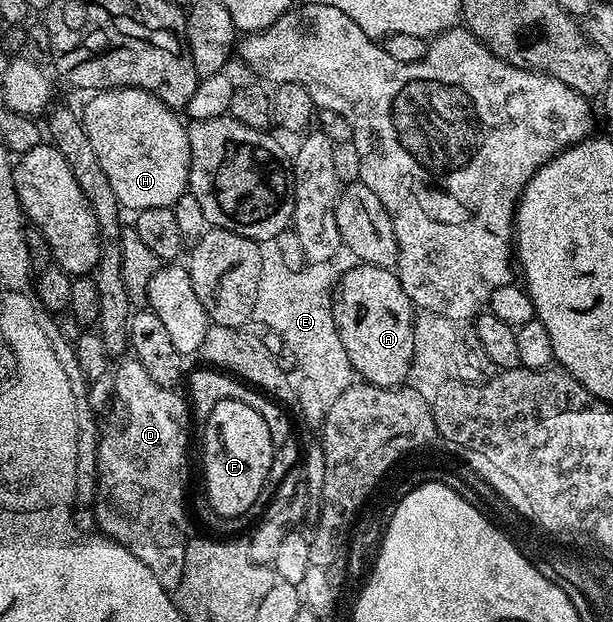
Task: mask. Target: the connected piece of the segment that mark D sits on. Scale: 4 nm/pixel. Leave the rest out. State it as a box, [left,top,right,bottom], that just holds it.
[91,355,191,591]

